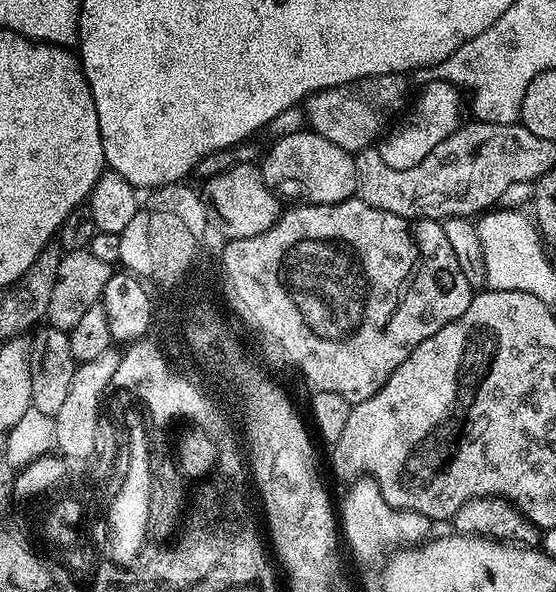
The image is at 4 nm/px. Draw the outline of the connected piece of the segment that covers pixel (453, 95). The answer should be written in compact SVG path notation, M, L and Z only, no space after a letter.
M429 80L417 105L414 115L403 125L391 128L377 142L376 148L386 167L395 170L406 170L417 166L442 141L448 138L462 123L462 99L458 88L448 81Z

